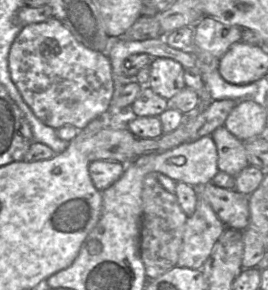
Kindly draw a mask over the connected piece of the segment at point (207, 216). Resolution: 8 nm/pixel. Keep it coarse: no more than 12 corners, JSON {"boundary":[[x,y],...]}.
{"boundary":[[198,195],[177,267],[201,269],[226,228]]}

